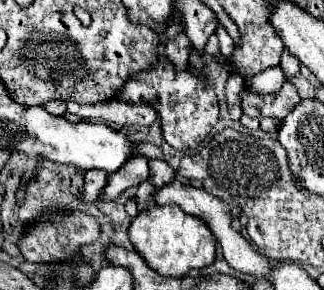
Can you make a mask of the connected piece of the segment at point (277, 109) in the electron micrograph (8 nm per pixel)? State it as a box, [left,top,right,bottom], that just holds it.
[242,83,300,119]

